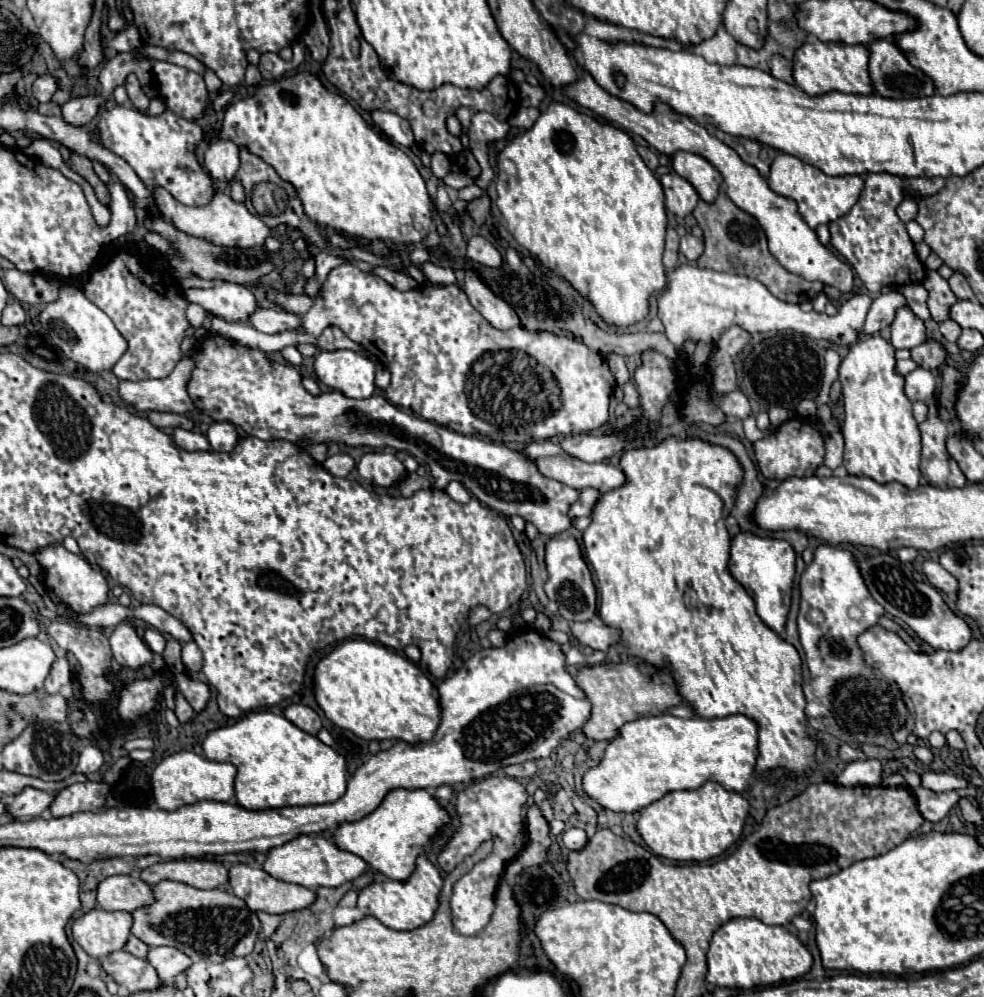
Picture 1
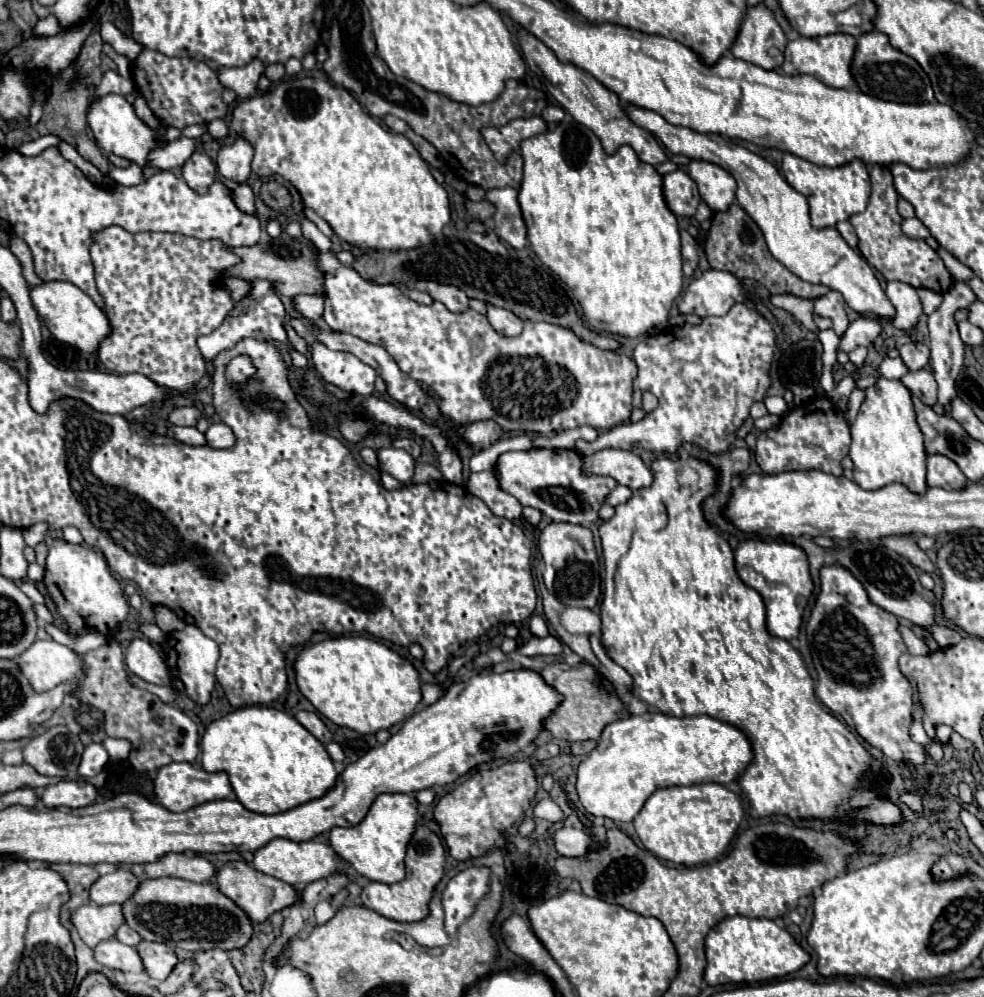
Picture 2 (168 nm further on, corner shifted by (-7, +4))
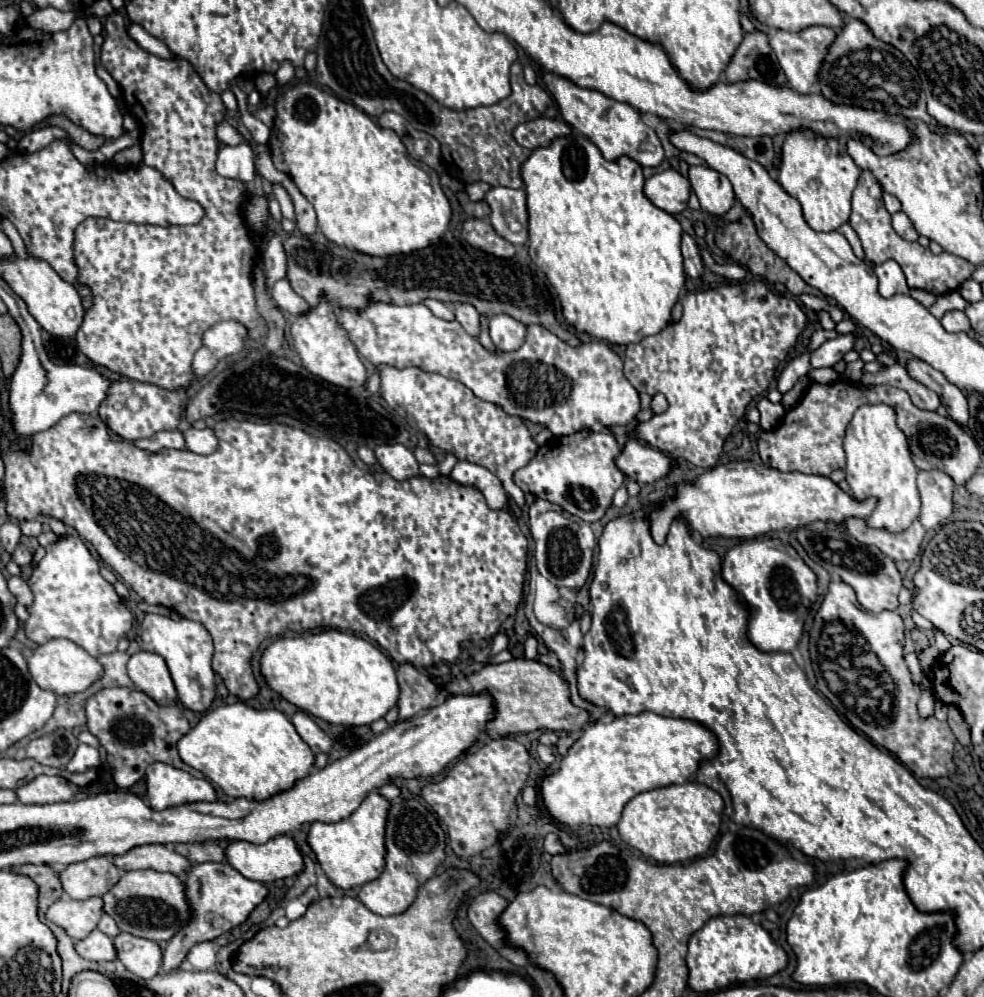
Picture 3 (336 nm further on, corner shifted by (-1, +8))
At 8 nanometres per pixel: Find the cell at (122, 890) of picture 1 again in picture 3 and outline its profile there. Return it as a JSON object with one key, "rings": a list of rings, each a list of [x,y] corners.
{"rings":[[[98,856],[66,866],[62,872],[58,872],[58,880],[64,894],[74,900],[86,900],[106,894],[120,880],[120,872],[110,858]]]}

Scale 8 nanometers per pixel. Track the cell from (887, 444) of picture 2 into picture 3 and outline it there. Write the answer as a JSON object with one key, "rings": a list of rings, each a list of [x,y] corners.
{"rings":[[[886,404],[860,406],[846,428],[844,450],[848,458],[844,472],[852,498],[876,498],[874,512],[864,518],[866,526],[880,528],[890,534],[900,534],[906,530],[920,514],[920,496],[916,488],[918,468],[910,458],[906,436],[896,426],[894,410]]]}

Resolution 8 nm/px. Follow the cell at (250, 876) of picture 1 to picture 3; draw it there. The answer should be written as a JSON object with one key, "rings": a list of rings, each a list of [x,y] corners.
{"rings":[[[226,862],[194,864],[186,872],[184,888],[186,888],[186,900],[188,900],[192,918],[190,918],[190,922],[186,922],[186,926],[182,926],[182,930],[178,930],[178,934],[174,934],[174,938],[170,938],[170,942],[164,950],[164,964],[162,966],[166,972],[172,972],[174,968],[178,968],[194,944],[204,942],[204,940],[214,940],[216,936],[240,926],[248,918],[248,914],[268,894],[268,888],[264,884],[242,878],[242,874],[238,874]]]}

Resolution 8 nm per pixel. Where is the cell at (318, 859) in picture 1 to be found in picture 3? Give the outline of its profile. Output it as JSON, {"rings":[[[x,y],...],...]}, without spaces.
{"rings":[[[276,836],[270,838],[264,844],[252,844],[246,840],[234,840],[224,848],[226,854],[226,862],[238,870],[244,878],[248,880],[256,880],[256,882],[274,882],[274,880],[282,880],[282,878],[290,878],[298,872],[302,872],[304,864],[302,864],[302,856],[294,844],[294,840],[290,836]]]}

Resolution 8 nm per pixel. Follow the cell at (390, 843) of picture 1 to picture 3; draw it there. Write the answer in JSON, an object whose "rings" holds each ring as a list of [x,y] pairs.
{"rings":[[[370,792],[364,802],[344,820],[340,822],[312,822],[308,830],[308,846],[316,854],[316,860],[324,872],[324,876],[338,888],[350,890],[358,888],[382,874],[384,870],[384,826],[388,816],[388,800],[384,800],[378,792]]]}

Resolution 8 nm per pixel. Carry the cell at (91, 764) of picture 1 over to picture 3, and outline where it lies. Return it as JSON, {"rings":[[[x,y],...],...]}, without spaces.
{"rings":[[[80,744],[74,758],[68,762],[66,770],[70,772],[86,772],[90,768],[98,768],[102,764],[102,758],[100,758],[100,752],[92,746],[86,746],[86,744]]]}

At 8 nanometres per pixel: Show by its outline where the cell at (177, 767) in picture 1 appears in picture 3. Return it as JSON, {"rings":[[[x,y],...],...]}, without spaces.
{"rings":[[[156,762],[146,768],[146,786],[152,810],[166,810],[188,802],[214,802],[216,794],[208,780],[194,778],[184,770]]]}

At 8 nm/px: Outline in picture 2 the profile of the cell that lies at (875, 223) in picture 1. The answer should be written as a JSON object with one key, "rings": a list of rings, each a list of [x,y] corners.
{"rings":[[[870,164],[870,180],[872,180],[872,194],[868,206],[862,214],[850,218],[854,232],[858,236],[858,250],[866,258],[866,262],[886,280],[898,280],[910,284],[914,288],[930,288],[934,292],[946,292],[952,286],[952,276],[946,270],[942,258],[924,242],[908,238],[902,232],[902,218],[896,210],[898,192],[892,182],[892,172],[888,166]]]}

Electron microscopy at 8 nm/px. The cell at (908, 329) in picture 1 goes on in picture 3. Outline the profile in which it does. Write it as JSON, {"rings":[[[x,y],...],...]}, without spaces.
{"rings":[[[886,260],[884,264],[878,264],[874,268],[878,280],[880,280],[880,294],[884,298],[890,298],[894,294],[908,294],[910,288],[906,284],[902,268],[894,260]]]}

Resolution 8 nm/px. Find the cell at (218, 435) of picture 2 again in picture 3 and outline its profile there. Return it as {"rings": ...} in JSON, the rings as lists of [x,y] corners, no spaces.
{"rings":[[[188,428],[184,430],[184,438],[186,438],[186,448],[194,454],[212,454],[218,448],[218,440],[210,428],[204,430]]]}

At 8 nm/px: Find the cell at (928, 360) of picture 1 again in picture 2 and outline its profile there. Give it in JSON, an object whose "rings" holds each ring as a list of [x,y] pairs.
{"rings":[[[910,342],[900,348],[900,358],[910,370],[920,370],[930,362],[930,348],[920,342]]]}

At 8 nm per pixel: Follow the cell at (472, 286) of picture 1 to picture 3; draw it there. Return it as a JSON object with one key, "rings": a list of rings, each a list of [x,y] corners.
{"rings":[[[506,314],[490,318],[490,338],[500,350],[518,350],[526,340],[526,326]]]}

